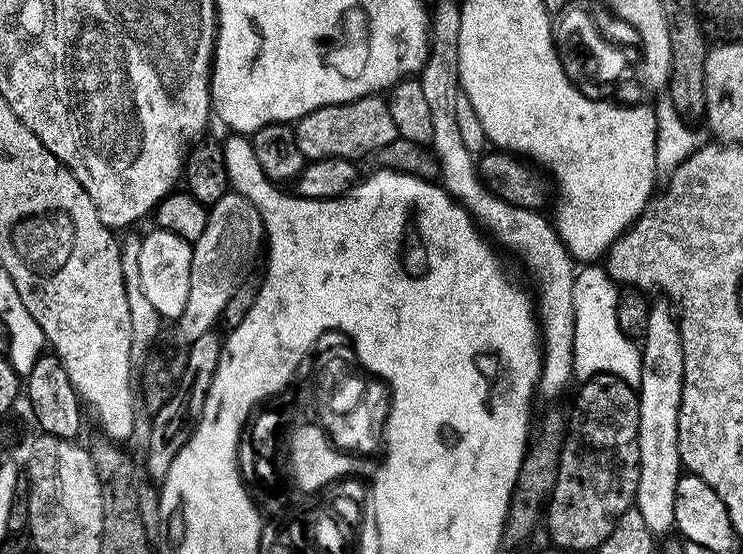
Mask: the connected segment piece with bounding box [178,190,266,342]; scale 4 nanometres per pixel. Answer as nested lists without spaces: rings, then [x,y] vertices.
[[[229,190],[208,208],[206,230],[202,230],[202,238],[192,244],[190,294],[186,294],[186,310],[182,310],[178,321],[180,336],[184,342],[213,331],[221,323],[226,302],[234,298],[234,290],[257,267],[256,255],[259,252],[261,255],[265,240],[262,218],[254,202],[250,202],[242,194]]]

